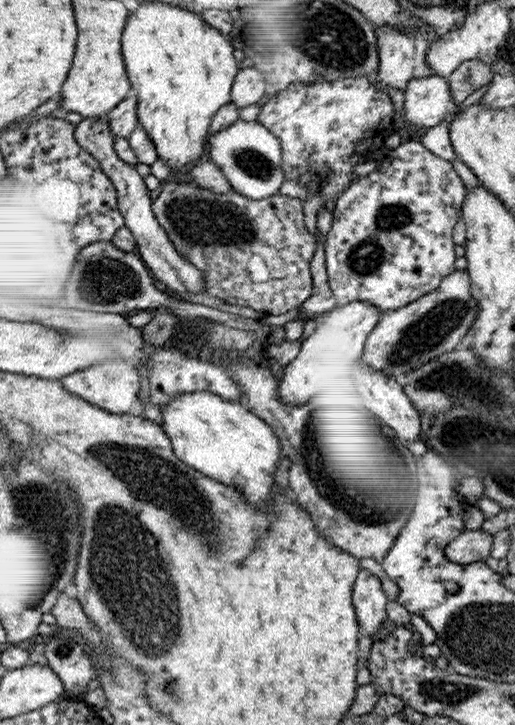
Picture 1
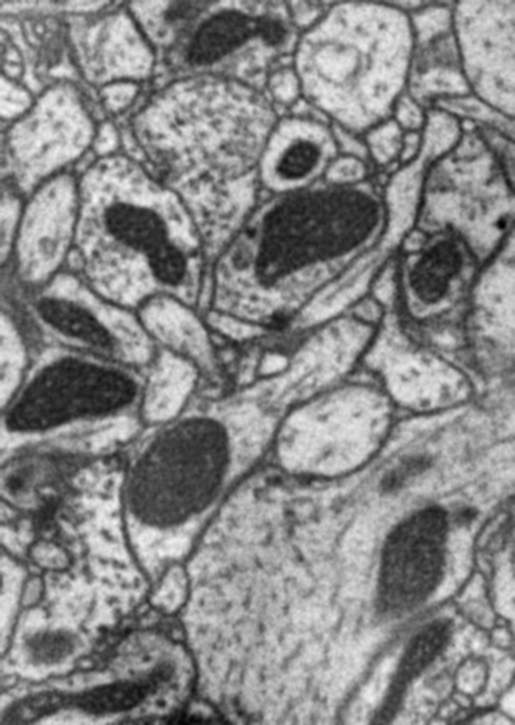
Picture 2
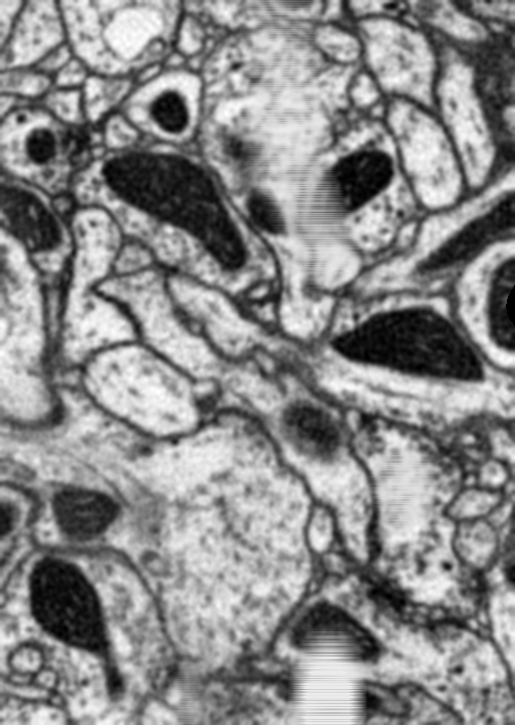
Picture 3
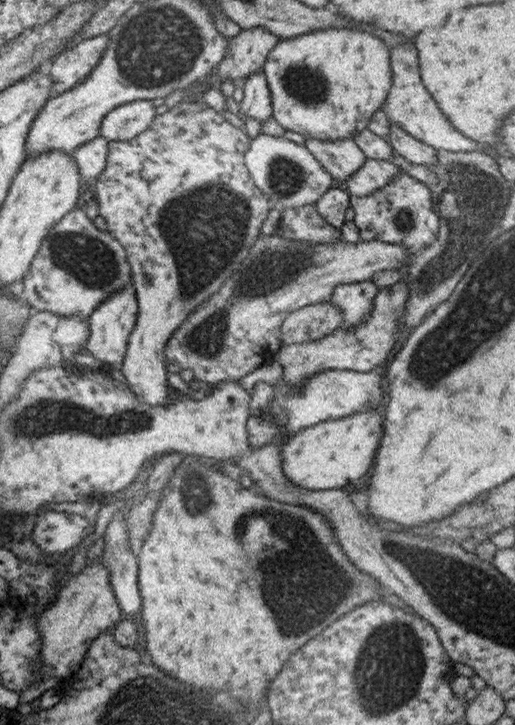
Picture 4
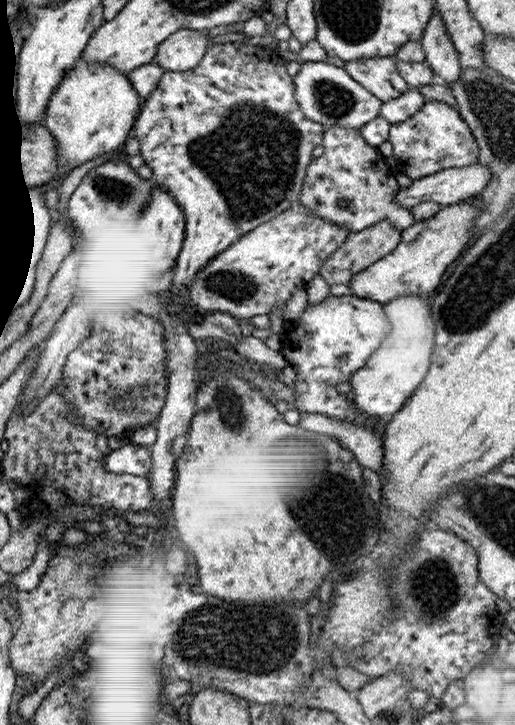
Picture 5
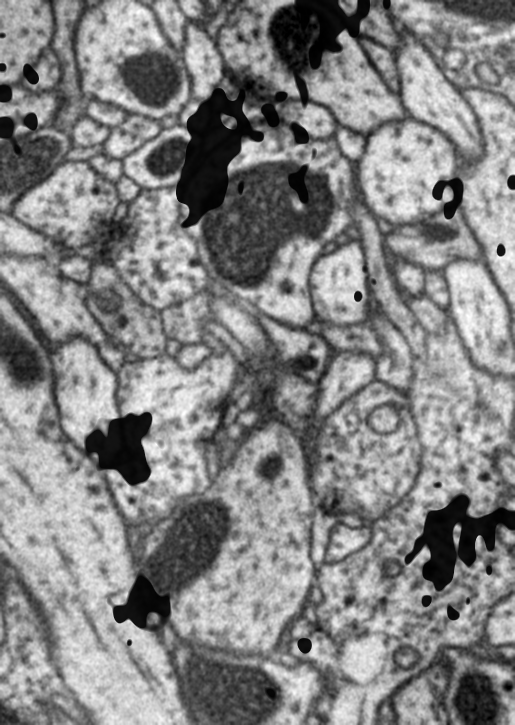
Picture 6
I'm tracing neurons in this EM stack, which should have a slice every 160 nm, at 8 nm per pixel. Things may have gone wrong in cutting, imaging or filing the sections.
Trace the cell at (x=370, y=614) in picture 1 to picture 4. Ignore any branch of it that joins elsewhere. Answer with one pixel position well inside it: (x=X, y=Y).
(x=123, y=566)

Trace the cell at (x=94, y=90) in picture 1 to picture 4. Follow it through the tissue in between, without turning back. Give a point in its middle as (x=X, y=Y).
(x=409, y=104)

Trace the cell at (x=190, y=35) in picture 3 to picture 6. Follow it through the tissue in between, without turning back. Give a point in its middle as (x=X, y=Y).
(x=201, y=54)

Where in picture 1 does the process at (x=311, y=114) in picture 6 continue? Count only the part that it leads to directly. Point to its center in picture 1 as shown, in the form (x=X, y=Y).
(x=428, y=102)

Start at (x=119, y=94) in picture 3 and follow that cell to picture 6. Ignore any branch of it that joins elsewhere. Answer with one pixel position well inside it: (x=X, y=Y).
(x=123, y=140)

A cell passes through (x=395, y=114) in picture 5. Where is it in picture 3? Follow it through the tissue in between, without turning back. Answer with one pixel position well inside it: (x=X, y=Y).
(x=66, y=104)

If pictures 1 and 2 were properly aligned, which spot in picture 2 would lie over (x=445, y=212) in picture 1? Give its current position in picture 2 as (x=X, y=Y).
(x=86, y=224)

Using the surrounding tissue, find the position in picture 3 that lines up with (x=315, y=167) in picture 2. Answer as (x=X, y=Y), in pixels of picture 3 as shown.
(x=166, y=132)

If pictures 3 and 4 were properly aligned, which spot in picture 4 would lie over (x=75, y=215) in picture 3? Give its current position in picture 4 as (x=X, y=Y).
(x=369, y=293)

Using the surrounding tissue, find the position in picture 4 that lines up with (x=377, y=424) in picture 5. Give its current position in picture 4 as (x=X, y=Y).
(x=338, y=490)

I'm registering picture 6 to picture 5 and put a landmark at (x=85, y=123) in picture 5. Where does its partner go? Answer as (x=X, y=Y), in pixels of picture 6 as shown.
(x=421, y=204)

